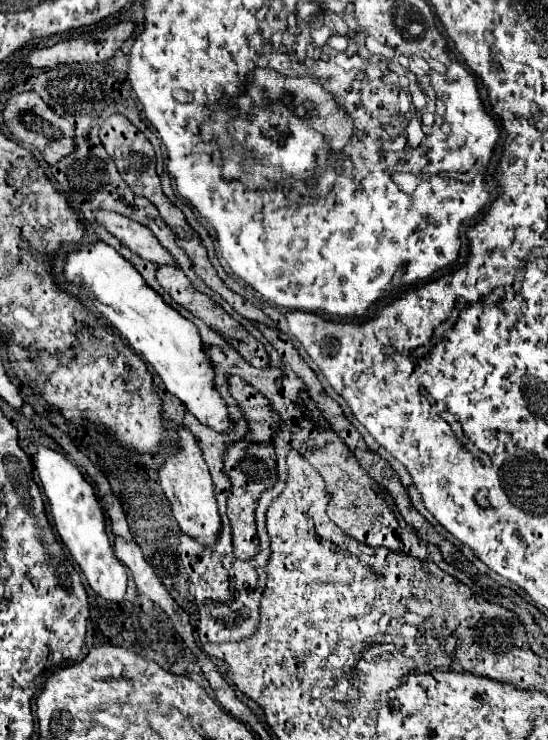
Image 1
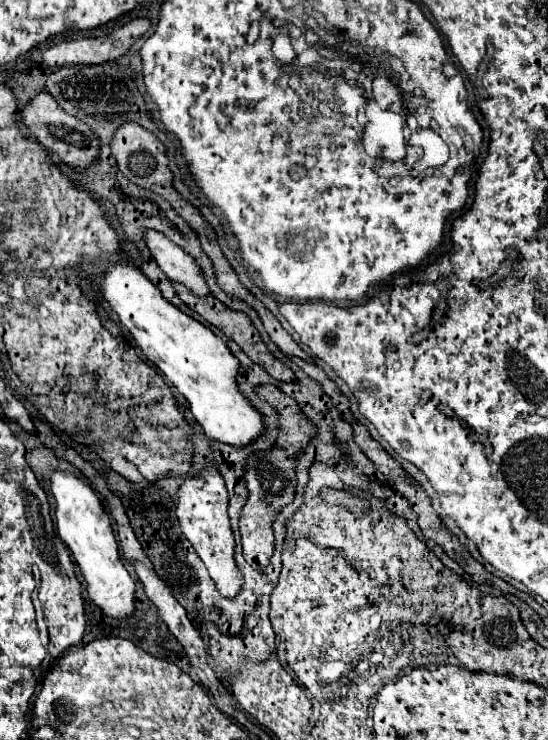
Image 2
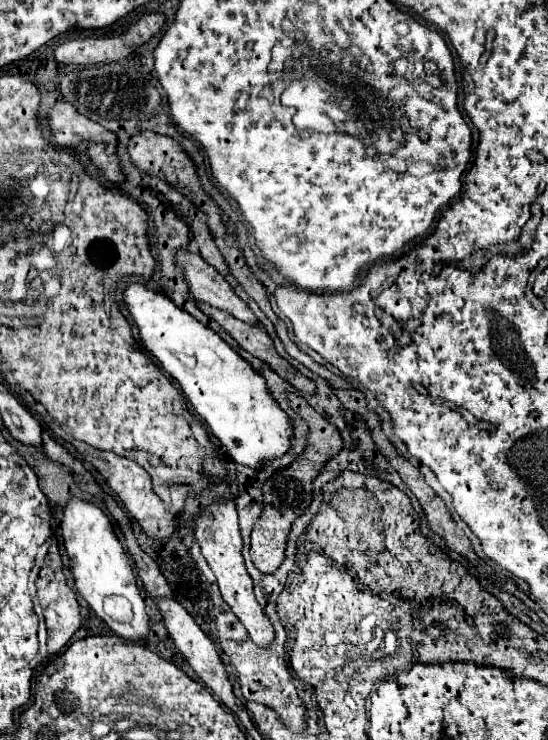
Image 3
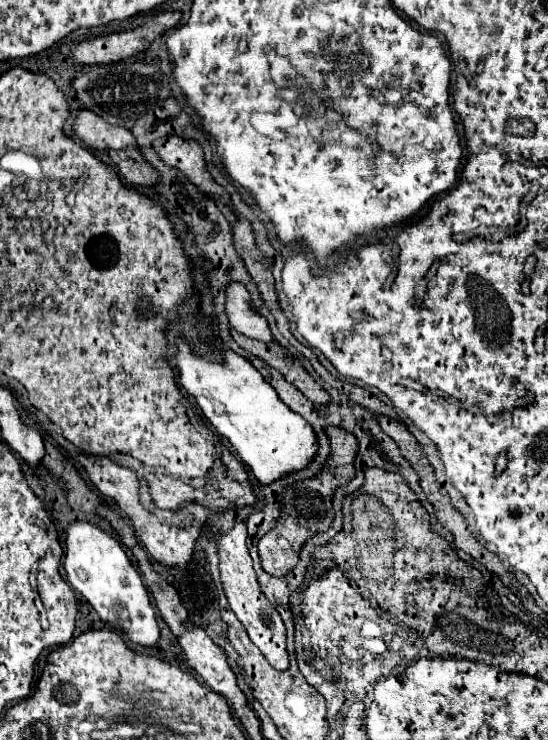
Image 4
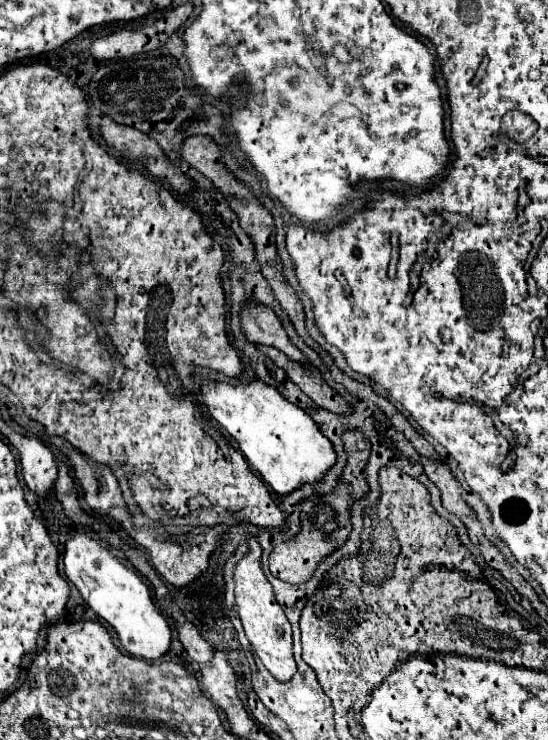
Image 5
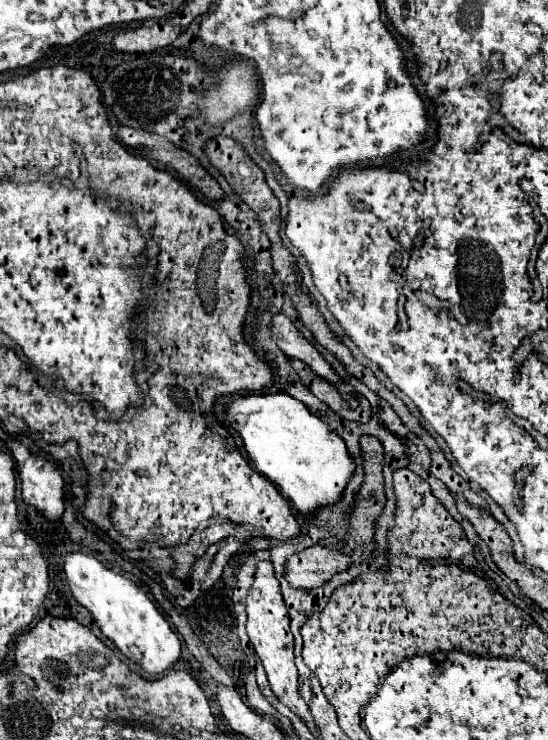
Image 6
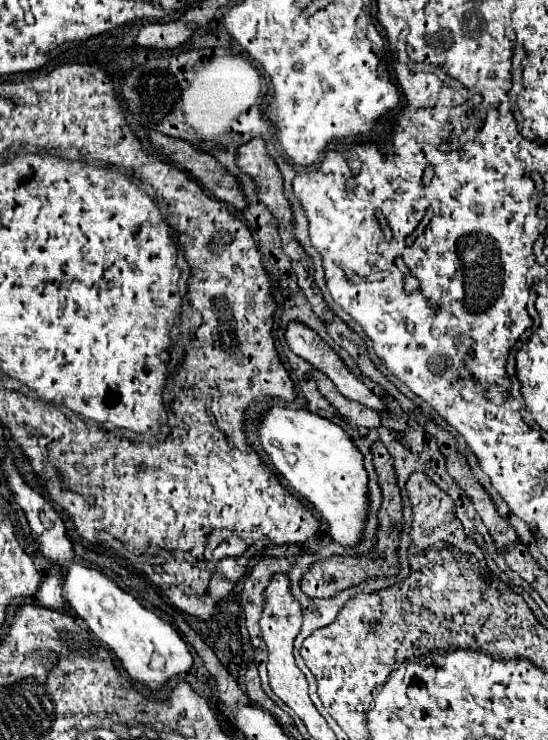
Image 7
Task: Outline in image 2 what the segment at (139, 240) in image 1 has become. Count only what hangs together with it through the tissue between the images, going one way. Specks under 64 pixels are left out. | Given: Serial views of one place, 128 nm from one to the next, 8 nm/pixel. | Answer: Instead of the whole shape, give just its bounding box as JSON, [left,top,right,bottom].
[144,230,208,296]

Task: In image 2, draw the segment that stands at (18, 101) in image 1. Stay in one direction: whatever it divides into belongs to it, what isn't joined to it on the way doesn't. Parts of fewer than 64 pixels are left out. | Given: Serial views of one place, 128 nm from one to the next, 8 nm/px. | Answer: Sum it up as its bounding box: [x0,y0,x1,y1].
[22,92,98,168]

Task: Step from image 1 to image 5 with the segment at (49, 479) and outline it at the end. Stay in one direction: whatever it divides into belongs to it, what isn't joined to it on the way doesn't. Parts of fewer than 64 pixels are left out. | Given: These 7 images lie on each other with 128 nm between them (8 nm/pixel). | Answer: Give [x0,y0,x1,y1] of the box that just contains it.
[64,532,172,660]

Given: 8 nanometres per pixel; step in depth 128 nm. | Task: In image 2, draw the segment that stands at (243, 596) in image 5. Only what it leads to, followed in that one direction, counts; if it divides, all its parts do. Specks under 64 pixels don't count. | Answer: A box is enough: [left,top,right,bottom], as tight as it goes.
[176,464,242,598]

